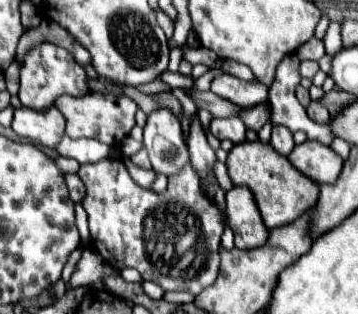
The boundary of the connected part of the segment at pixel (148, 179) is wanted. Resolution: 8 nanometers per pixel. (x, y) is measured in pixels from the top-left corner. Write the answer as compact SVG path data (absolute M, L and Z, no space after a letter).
M126 158L126 160L122 160L122 162L124 162L126 170L130 170L130 174L132 174L132 180L134 180L138 186L142 186L142 188L148 188L148 186L152 184L152 180L154 180L154 170L142 170L142 168L134 166L130 158Z

